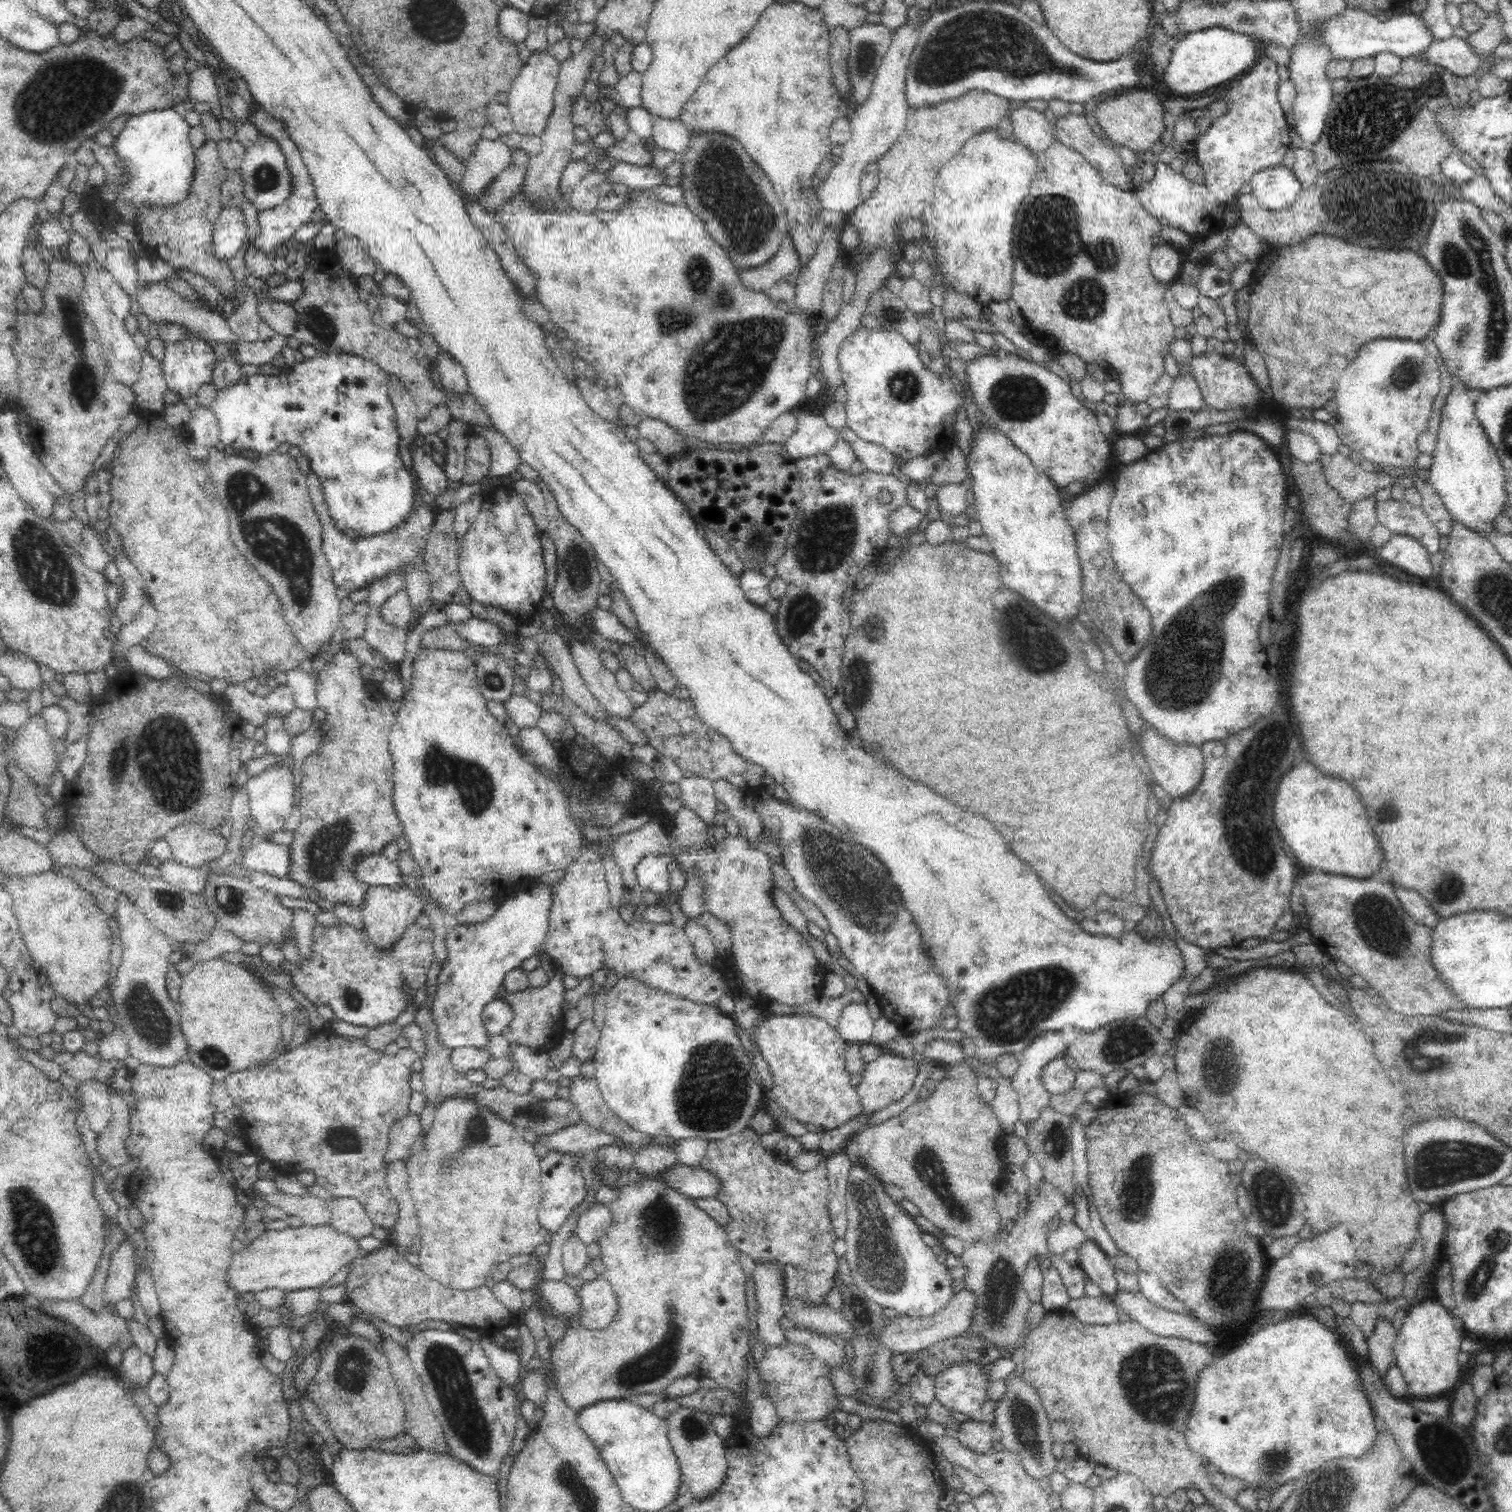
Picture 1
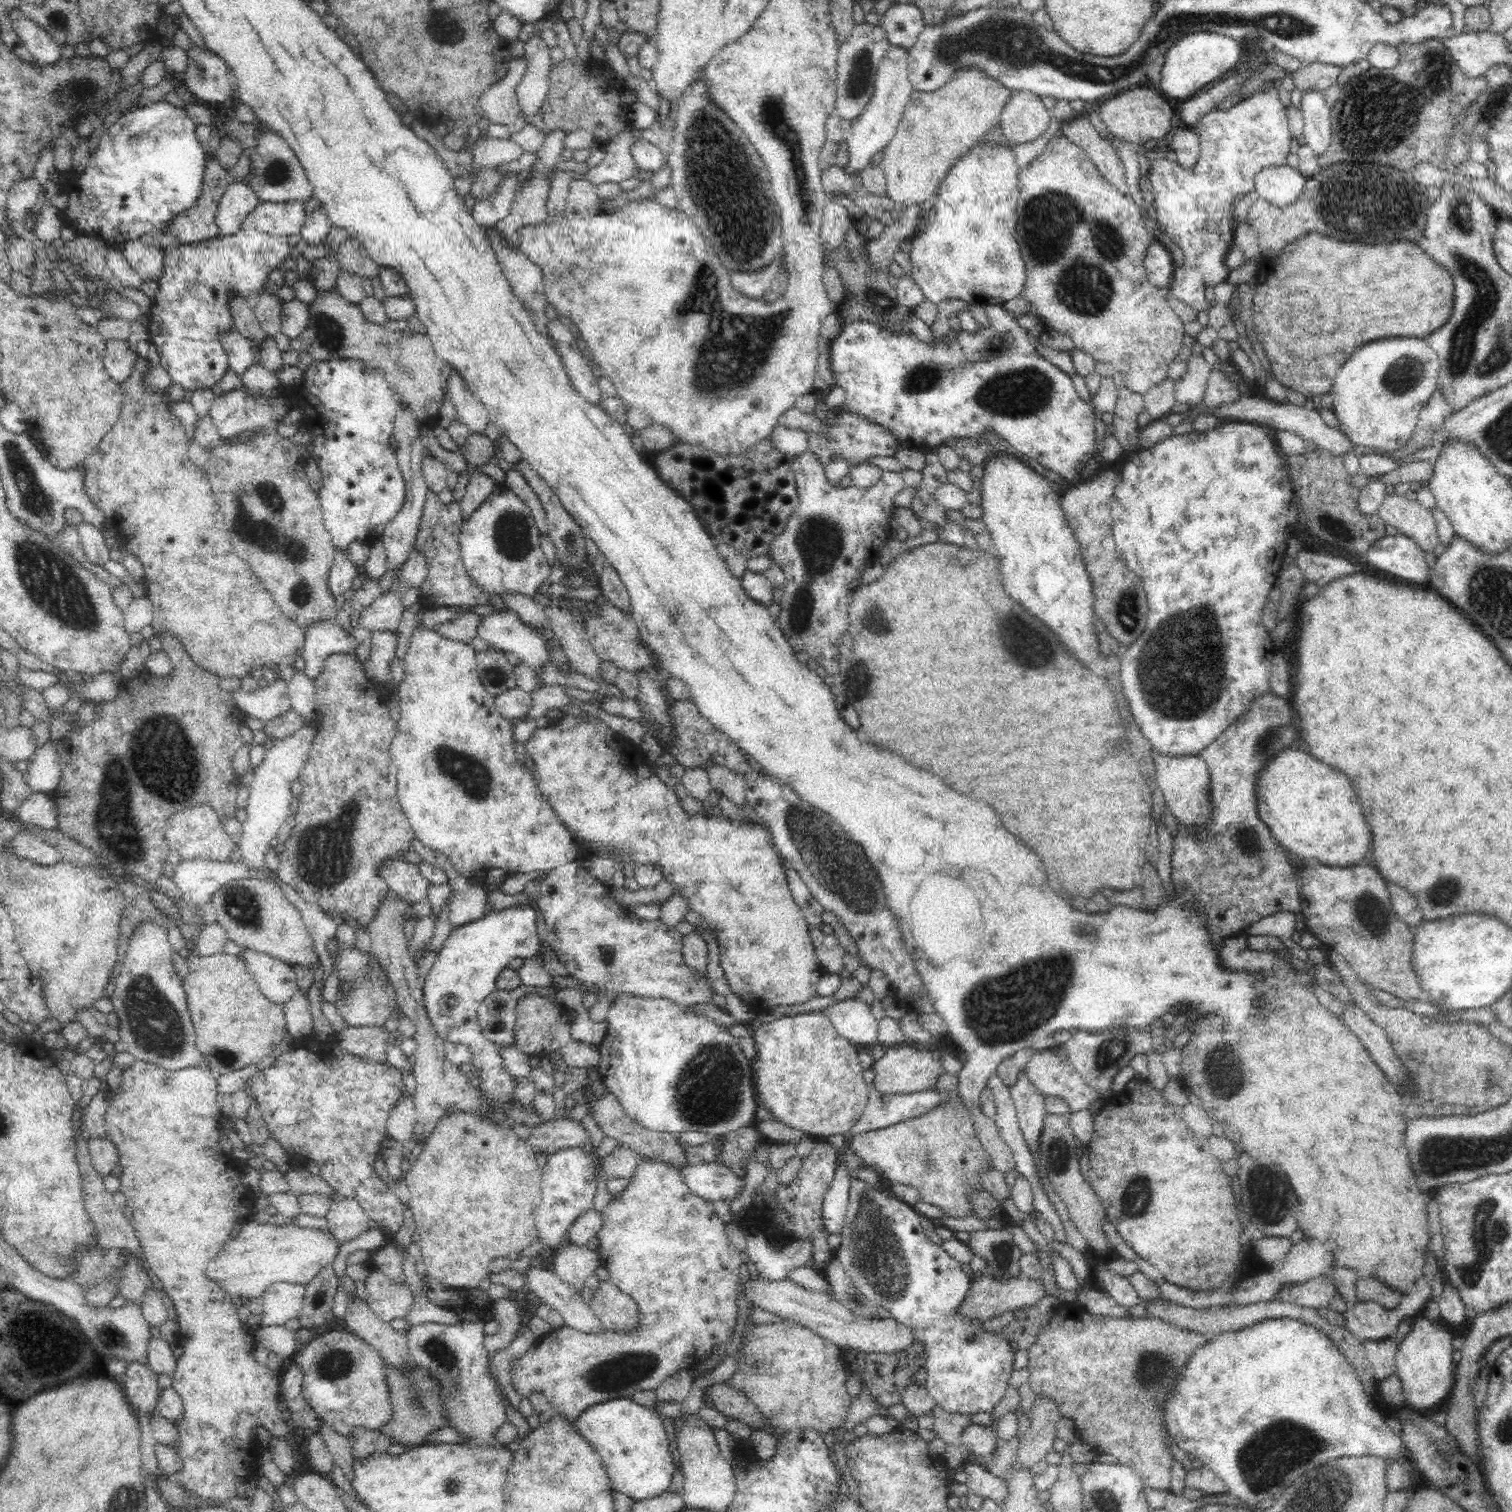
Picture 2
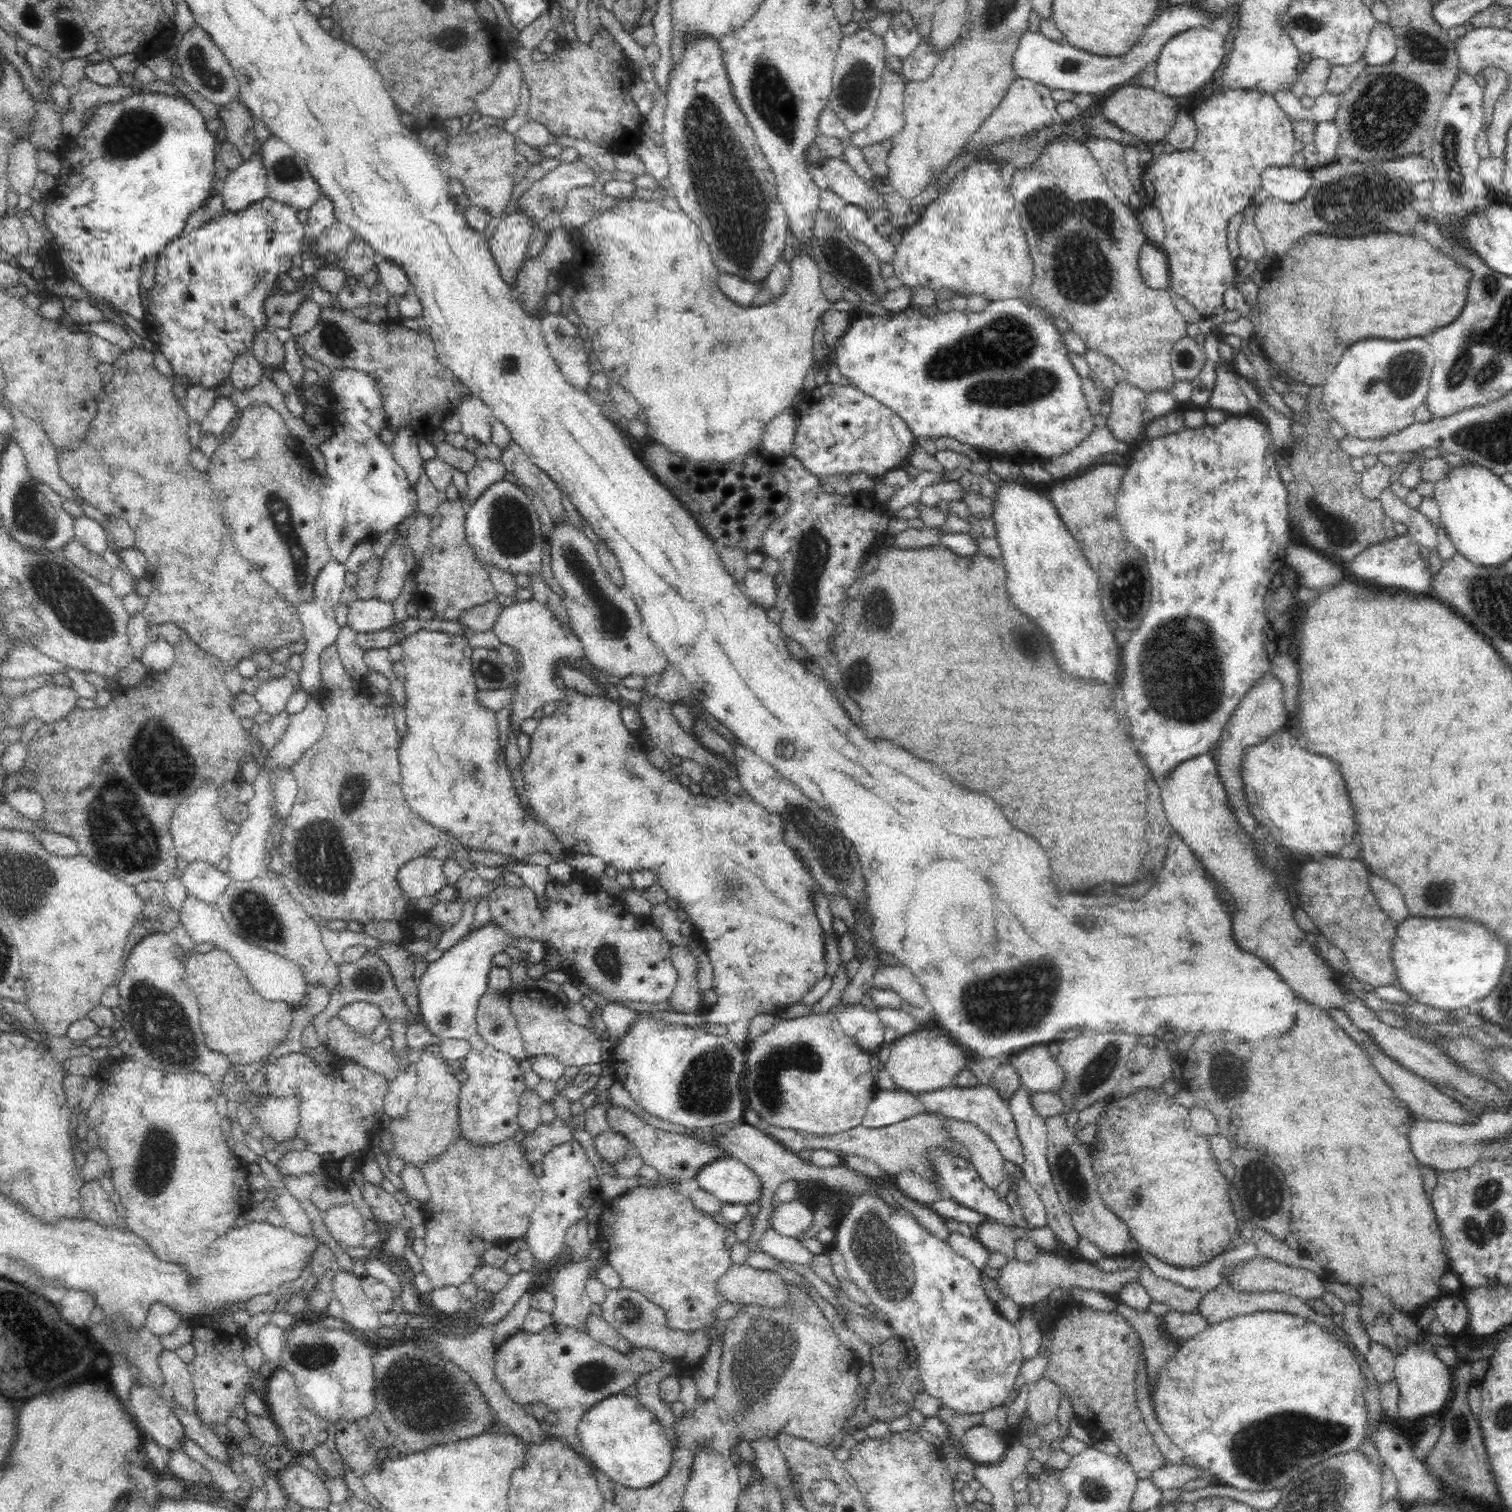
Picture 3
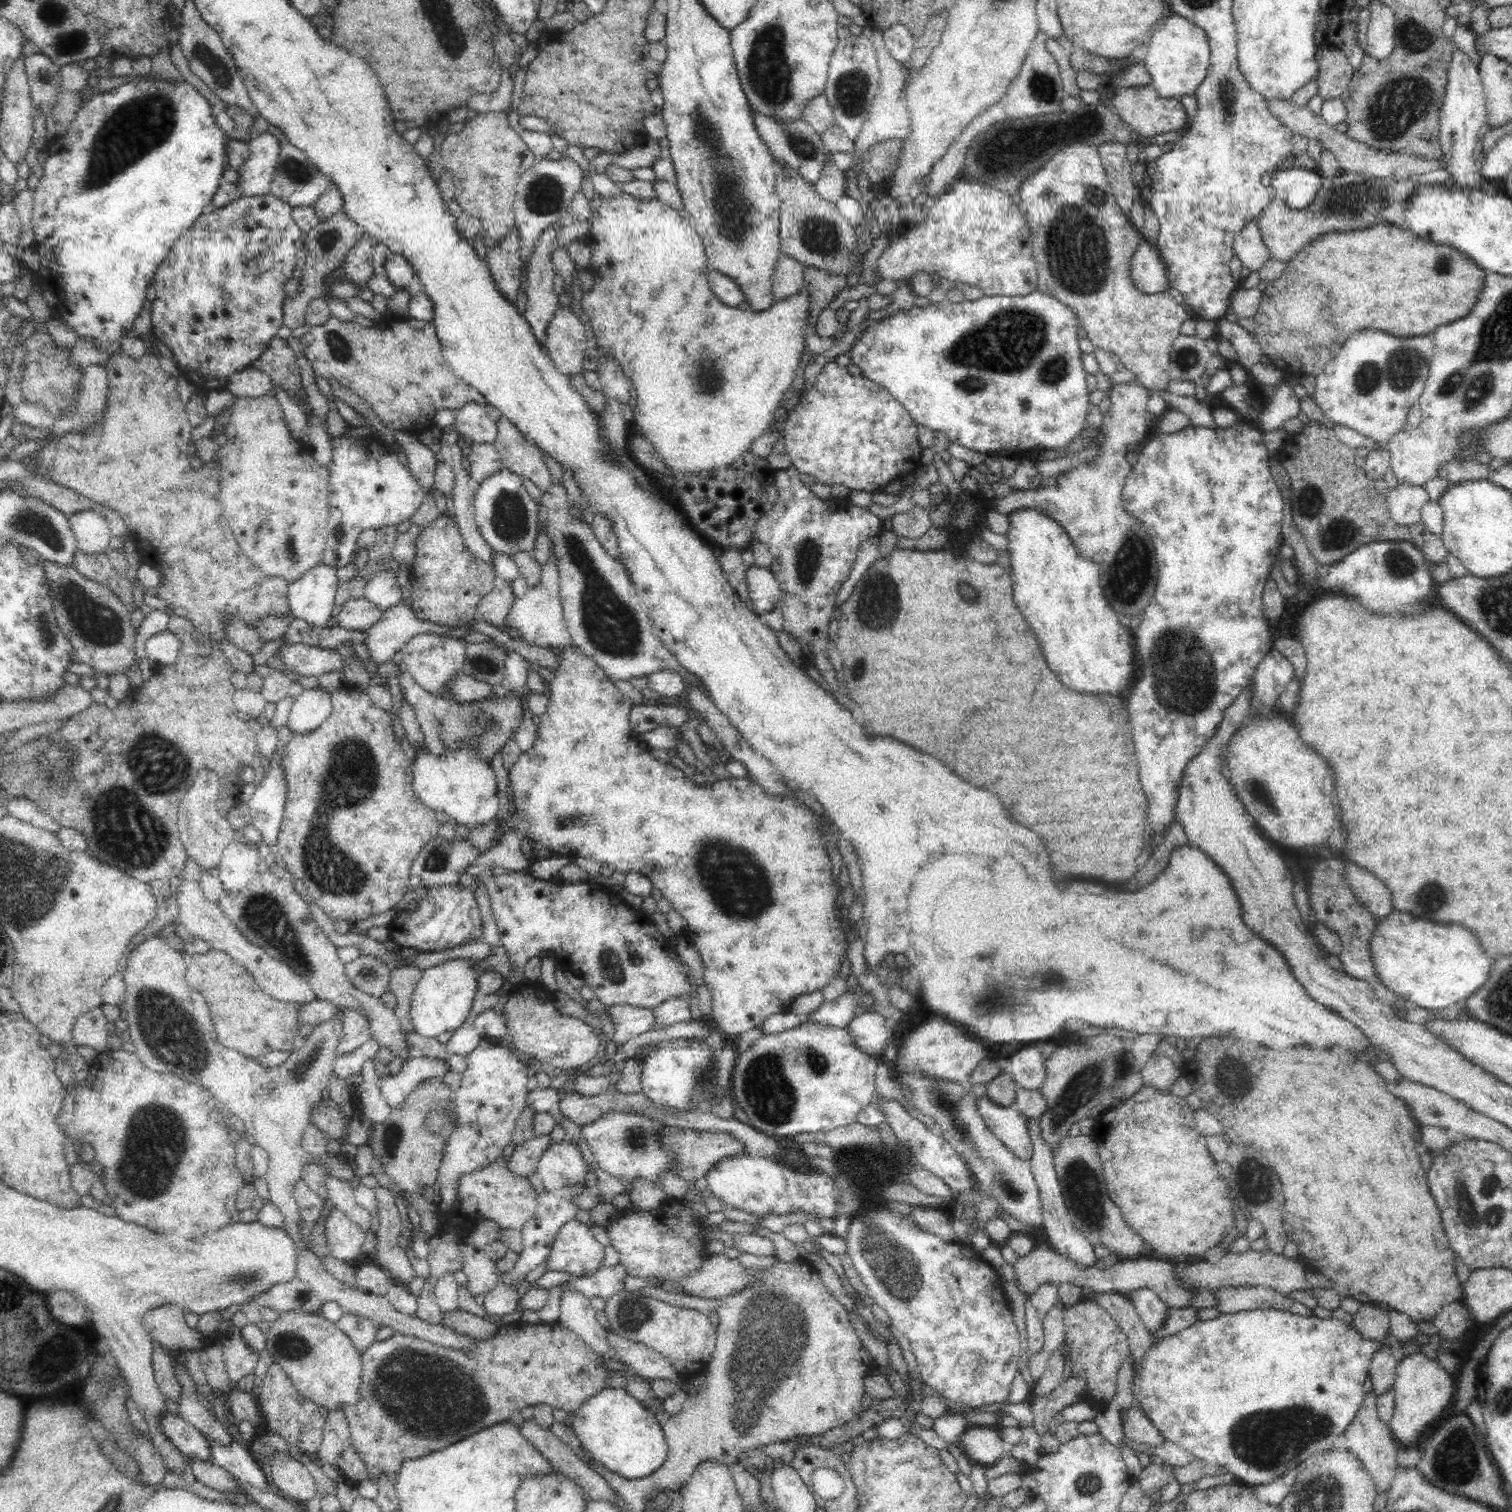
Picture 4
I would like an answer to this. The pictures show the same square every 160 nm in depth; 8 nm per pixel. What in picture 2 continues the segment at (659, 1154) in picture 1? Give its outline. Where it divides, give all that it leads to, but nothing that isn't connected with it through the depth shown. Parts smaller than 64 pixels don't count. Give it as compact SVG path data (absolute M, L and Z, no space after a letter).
M640 1157L636 1170L632 1172L628 1178L628 1184L622 1192L614 1196L613 1200L601 1212L603 1225L598 1232L597 1237L600 1239L600 1246L597 1249L597 1254L600 1258L600 1266L608 1271L610 1275L609 1282L612 1282L618 1290L630 1297L637 1304L639 1324L634 1330L624 1330L624 1332L600 1332L590 1335L579 1330L564 1326L555 1331L548 1332L541 1338L535 1346L524 1355L521 1356L514 1364L512 1369L512 1381L514 1381L514 1389L516 1392L528 1399L532 1392L540 1392L544 1395L551 1406L551 1410L563 1414L569 1424L574 1425L576 1419L588 1408L595 1404L608 1402L608 1400L616 1400L623 1398L632 1398L636 1392L656 1391L658 1386L676 1374L679 1370L692 1370L708 1358L712 1354L718 1354L727 1344L730 1344L732 1336L736 1333L737 1317L739 1316L739 1308L736 1304L738 1298L737 1285L739 1284L739 1272L741 1269L742 1258L741 1254L734 1250L729 1242L728 1235L724 1229L725 1224L718 1218L718 1215L700 1196L694 1196L690 1192L688 1185L682 1179L680 1170L676 1167L662 1162L656 1158Z

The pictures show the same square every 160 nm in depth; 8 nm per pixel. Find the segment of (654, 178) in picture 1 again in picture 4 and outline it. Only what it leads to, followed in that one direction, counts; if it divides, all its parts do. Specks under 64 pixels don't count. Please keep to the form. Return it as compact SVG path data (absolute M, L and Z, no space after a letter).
M569 155L552 161L537 159L532 168L522 174L516 185L516 196L513 204L515 210L515 225L520 231L521 262L526 262L534 252L536 240L540 238L542 230L552 226L566 217L569 204L573 196L581 190L581 182L585 173L580 162Z

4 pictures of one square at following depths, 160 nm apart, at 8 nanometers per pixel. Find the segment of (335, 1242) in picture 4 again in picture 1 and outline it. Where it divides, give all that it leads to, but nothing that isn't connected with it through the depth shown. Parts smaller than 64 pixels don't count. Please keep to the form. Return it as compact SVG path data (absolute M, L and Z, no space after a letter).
M332 1198L329 1202L331 1218L329 1225L338 1232L348 1233L356 1241L371 1235L374 1229L372 1219L356 1198Z

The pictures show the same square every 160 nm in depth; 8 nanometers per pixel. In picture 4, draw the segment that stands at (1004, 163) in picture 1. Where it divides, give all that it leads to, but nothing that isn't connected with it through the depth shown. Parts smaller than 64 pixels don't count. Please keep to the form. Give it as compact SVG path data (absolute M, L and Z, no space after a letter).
M959 177L952 190L938 198L928 197L924 205L926 218L890 241L877 260L882 279L909 282L917 272L937 274L953 284L976 286L988 297L1027 296L1036 290L1032 235L1013 195Z

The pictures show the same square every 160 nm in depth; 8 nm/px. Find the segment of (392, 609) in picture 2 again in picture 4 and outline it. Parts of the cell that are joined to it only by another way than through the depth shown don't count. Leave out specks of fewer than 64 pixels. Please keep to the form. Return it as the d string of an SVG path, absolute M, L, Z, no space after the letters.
M365 597L348 600L337 614L338 626L347 631L365 631L382 620L383 612Z

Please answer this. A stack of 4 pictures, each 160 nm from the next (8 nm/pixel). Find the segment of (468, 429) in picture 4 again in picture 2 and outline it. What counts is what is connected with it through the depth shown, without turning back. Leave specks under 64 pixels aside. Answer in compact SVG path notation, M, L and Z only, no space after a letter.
M454 368L446 378L445 391L457 410L457 420L466 425L471 433L483 433L489 422L486 409Z

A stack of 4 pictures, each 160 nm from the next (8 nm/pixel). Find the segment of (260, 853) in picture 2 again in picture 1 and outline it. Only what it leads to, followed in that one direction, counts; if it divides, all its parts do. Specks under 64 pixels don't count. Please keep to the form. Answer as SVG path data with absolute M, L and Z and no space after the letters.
M289 753L283 755L283 758L284 763L286 763L284 768L268 768L266 772L262 772L259 776L249 778L248 783L244 786L249 797L251 817L254 818L256 824L252 831L252 838L255 843L269 841L273 833L283 831L284 822L290 816L292 806L294 805L293 760L290 758Z

